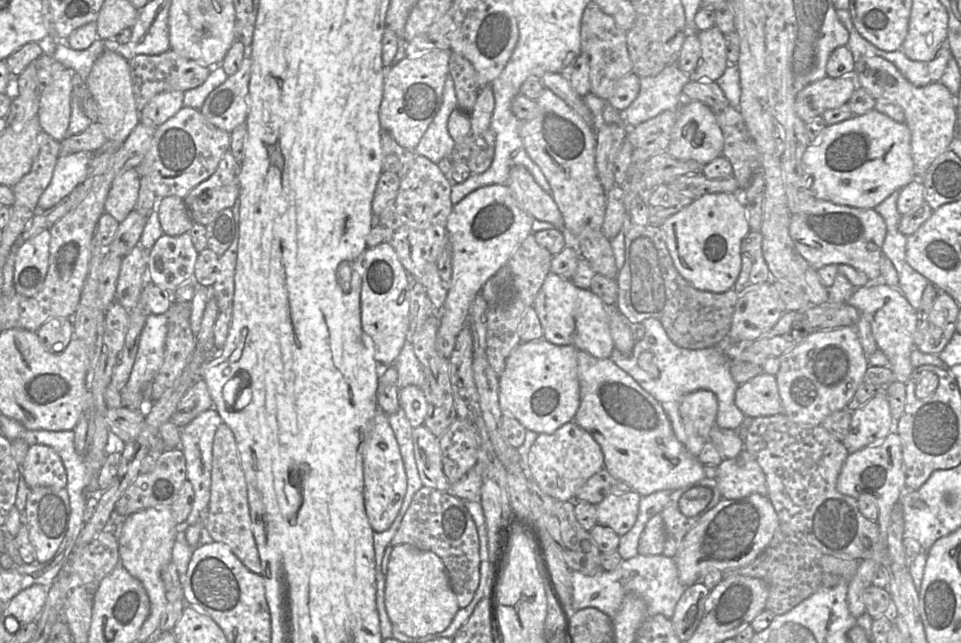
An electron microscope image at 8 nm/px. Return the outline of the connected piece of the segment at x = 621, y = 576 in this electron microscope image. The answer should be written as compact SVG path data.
M641 555L622 560L617 568L611 571L602 570L596 575L588 576L572 571L573 610L597 608L612 618L619 609L624 597L633 593L641 597L646 605L648 616L661 614L672 618L677 602L685 587L679 581L678 569L674 558L664 555Z

